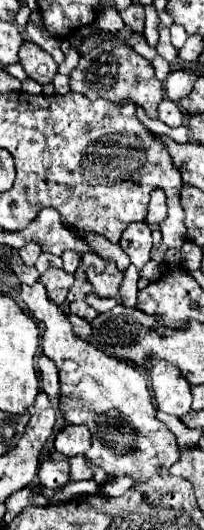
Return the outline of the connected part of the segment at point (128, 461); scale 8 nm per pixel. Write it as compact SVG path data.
M40 283L32 287L20 285L20 297L34 319L44 325L42 353L58 367L60 411L64 421L86 425L92 433L92 447L84 453L86 459L108 475L132 475L136 481L146 481L152 475L168 475L170 465L180 459L180 449L174 433L156 417L146 375L136 371L128 361L108 357L98 347L76 337L66 313L48 301Z

